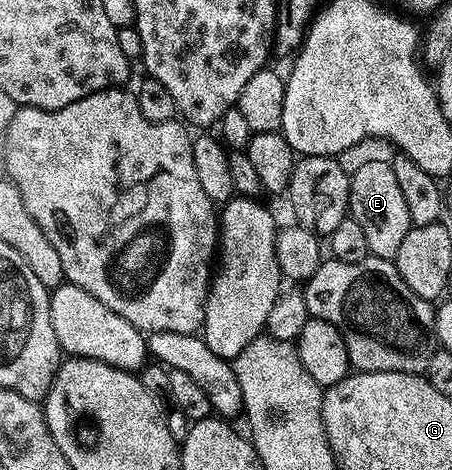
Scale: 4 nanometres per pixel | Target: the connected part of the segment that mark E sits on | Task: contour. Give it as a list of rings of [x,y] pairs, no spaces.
[[[365,161],[349,178],[349,213],[357,220],[359,227],[367,234],[367,247],[375,257],[396,258],[399,243],[411,227],[407,199],[395,179],[392,164],[386,161]]]

